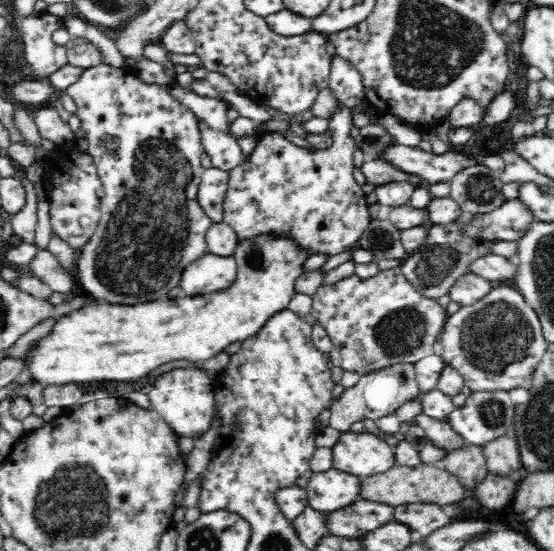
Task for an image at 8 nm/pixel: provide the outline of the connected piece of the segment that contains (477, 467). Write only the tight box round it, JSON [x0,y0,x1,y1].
[433,445,489,489]

